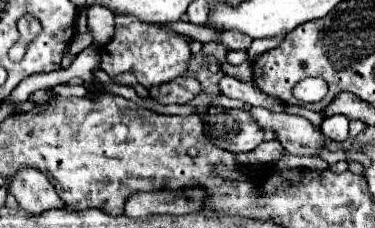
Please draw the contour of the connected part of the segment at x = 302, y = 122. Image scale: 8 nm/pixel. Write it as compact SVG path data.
M244 106L244 112L256 120L262 130L270 130L288 154L294 156L316 156L318 148L324 146L324 136L306 118L292 116L286 112L272 114L260 106Z

